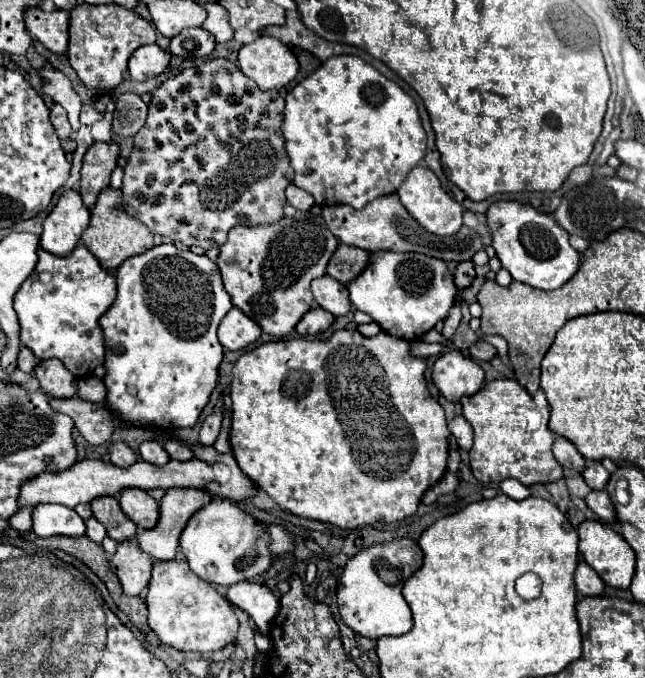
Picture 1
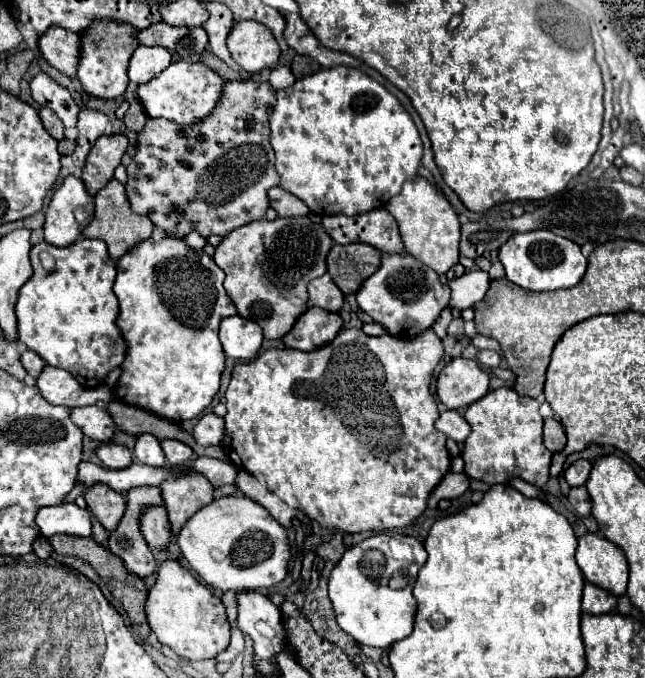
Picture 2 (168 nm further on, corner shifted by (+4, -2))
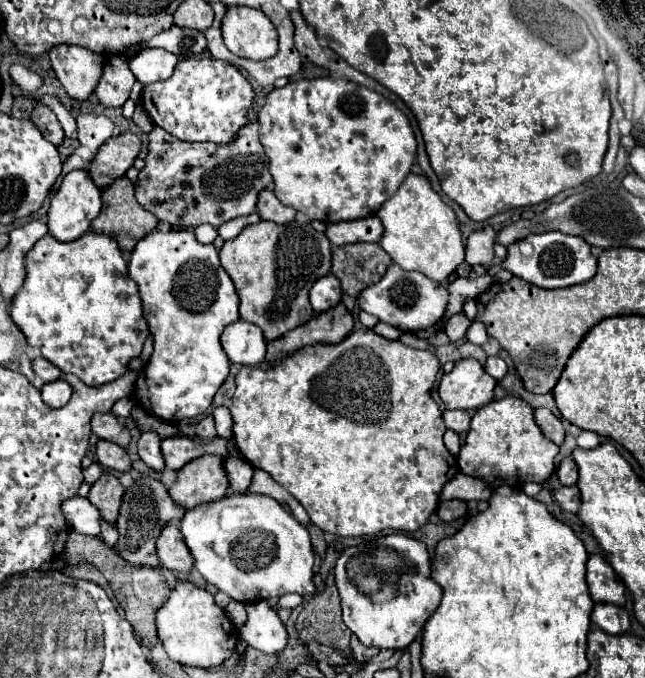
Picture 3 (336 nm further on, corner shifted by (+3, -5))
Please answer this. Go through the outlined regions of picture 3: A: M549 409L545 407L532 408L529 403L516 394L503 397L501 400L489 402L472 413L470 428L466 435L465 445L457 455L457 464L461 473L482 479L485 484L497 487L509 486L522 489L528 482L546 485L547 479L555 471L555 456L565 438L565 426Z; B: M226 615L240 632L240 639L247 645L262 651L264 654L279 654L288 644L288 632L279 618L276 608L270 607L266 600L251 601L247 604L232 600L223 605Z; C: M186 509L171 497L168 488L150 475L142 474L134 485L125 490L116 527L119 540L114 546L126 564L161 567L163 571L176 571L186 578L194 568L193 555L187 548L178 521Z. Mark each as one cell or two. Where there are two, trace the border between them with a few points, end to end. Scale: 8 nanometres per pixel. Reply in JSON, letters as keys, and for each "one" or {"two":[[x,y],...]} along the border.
{"A":{"two":[[534,409],[532,411],[534,420],[540,430],[559,446]]},"B":{"two":[[245,604],[247,616],[239,630]]},"C":{"two":[[177,521],[170,521],[160,531],[156,539],[155,551],[160,566]]}}

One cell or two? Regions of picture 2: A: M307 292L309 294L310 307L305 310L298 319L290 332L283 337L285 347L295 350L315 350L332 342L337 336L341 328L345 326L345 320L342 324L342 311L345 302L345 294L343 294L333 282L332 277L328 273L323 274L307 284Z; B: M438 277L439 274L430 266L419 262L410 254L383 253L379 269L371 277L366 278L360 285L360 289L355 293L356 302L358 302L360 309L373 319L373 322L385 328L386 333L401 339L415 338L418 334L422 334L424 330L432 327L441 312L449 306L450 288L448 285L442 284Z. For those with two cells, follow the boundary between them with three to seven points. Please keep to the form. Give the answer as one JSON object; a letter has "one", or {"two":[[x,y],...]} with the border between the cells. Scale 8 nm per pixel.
{"A":{"two":[[310,306],[326,310],[341,314]]},"B":"one"}

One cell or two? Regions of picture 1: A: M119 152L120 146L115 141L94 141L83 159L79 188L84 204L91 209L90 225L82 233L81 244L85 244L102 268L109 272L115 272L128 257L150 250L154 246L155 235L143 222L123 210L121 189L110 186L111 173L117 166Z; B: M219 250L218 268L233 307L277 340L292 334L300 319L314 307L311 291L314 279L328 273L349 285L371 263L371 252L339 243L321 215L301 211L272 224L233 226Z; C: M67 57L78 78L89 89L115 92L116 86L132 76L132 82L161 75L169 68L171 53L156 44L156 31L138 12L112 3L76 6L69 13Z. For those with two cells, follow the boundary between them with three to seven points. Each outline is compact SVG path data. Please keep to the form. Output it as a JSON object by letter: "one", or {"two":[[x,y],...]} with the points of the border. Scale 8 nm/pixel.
{"A":{"two":[[109,185],[99,192],[91,209]]},"B":{"two":[[339,243],[328,260],[327,272]]},"C":{"two":[[154,43],[148,43],[139,47],[131,55],[127,63],[127,75]]}}

